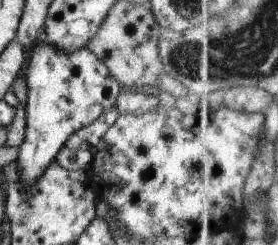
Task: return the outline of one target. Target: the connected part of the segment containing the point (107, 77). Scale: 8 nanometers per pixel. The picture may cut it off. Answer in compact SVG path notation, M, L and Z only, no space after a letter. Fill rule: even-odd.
M45 38L30 50L25 80L28 87L26 131L17 159L17 185L21 190L36 184L36 179L56 159L72 133L115 108L124 89L111 75L105 62L87 46L74 52L64 52L49 45Z

